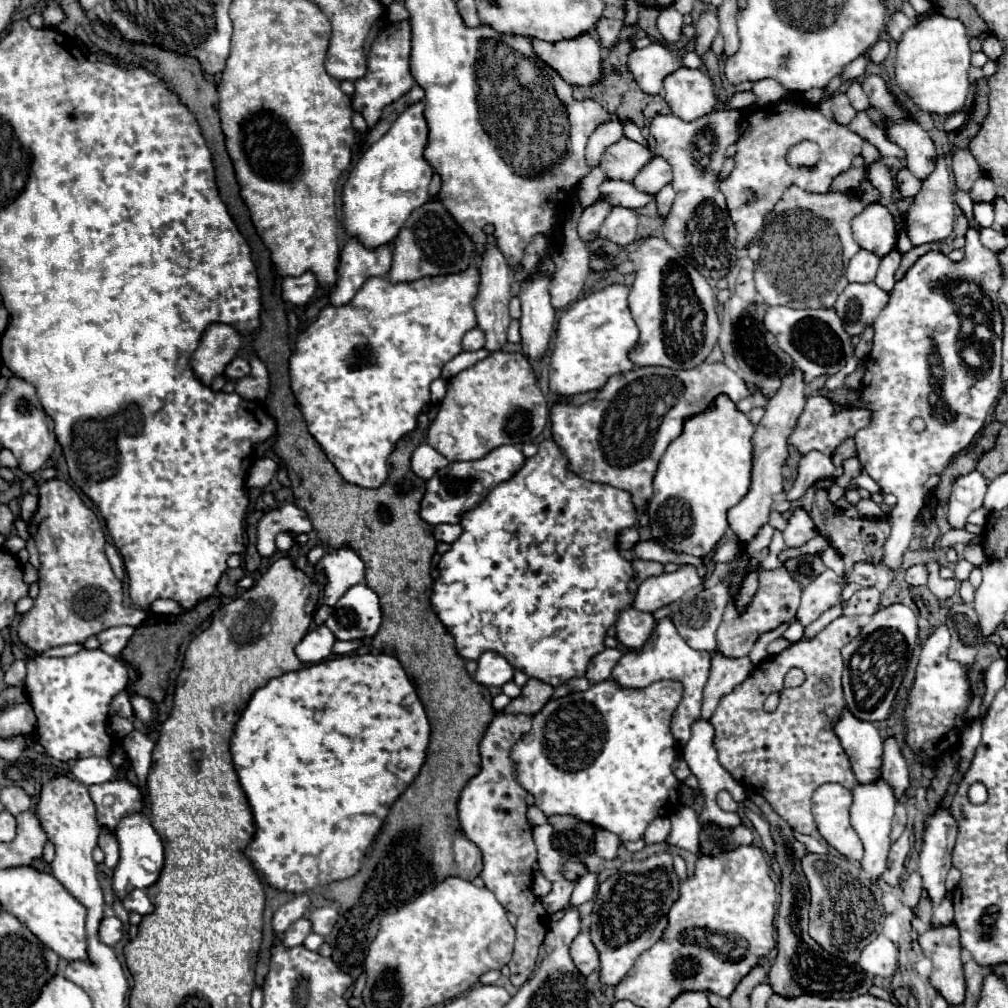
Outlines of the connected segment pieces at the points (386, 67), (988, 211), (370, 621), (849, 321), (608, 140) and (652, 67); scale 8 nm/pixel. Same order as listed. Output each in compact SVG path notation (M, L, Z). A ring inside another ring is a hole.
M397 21L397 23L387 25L379 33L379 37L373 41L371 51L369 51L367 73L365 73L365 77L355 81L355 95L353 95L353 109L365 117L369 129L373 129L375 123L379 121L383 107L387 107L389 103L403 97L403 93L407 93L415 85L415 79L409 71L409 55L411 55L409 21Z
M977 203L973 215L975 215L975 221L981 227L991 227L993 225L993 207L989 203Z
M363 583L351 587L337 601L333 615L325 621L325 625L341 641L373 637L381 627L379 597Z
M849 283L839 295L835 311L839 313L847 335L857 337L867 325L873 325L875 317L881 313L887 301L889 295L875 283Z
M609 113L609 119L599 125L599 129L595 129L595 133L589 137L587 143L587 163L589 167L597 167L599 159L603 155L603 151L613 145L615 141L619 141L623 135L623 125L617 113Z
M651 43L645 49L633 47L627 59L627 67L645 93L657 95L663 91L665 75L679 69L679 63L667 45Z

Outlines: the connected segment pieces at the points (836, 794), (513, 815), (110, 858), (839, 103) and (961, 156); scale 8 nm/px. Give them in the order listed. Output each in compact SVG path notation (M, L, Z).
M839 783L821 785L811 799L811 809L815 817L815 825L823 839L835 847L847 859L861 861L863 859L863 843L849 823L851 809L851 789Z
M497 713L495 719L491 721L489 729L485 731L483 739L481 739L481 771L479 775L475 775L463 789L461 793L461 799L459 799L459 821L461 821L461 829L465 831L467 839L473 841L479 849L481 849L481 855L483 855L483 871L481 871L481 877L485 881L485 887L489 891L495 893L497 901L517 917L517 941L515 941L515 951L513 951L513 959L509 961L509 969L511 969L511 983L515 987L521 987L529 975L533 973L535 969L535 959L537 959L537 951L539 951L539 945L543 943L543 937L547 933L547 919L549 919L549 913L543 911L543 905L541 901L531 893L531 877L533 877L533 865L537 861L537 849L535 849L535 843L531 839L531 825L525 817L527 813L527 803L525 803L525 797L527 797L527 791L515 781L513 777L513 763L511 763L511 757L509 757L509 751L511 747L525 735L531 731L531 721L529 717L525 715L503 715L503 713Z
M101 825L101 833L99 833L99 847L105 853L105 865L113 869L119 861L119 843L115 839L115 833L103 825Z
M837 93L835 97L831 97L831 111L833 111L833 117L837 123L841 125L849 125L849 121L855 117L855 109L851 107L849 99L845 93Z
M959 149L953 153L953 173L955 173L957 187L963 191L969 191L973 181L981 177L981 169L969 149L963 149L963 151Z

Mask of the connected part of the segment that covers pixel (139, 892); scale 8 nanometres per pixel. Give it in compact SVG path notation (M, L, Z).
M135 889L131 891L125 899L123 899L123 907L127 911L133 911L133 913L139 913L139 915L149 915L153 913L153 903L149 901L147 893L143 889Z

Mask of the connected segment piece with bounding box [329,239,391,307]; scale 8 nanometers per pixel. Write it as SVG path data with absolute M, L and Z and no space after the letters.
M351 239L341 251L339 279L331 289L331 305L347 305L351 297L361 289L369 277L385 277L391 269L391 247L383 245L379 249L365 249L361 243Z

